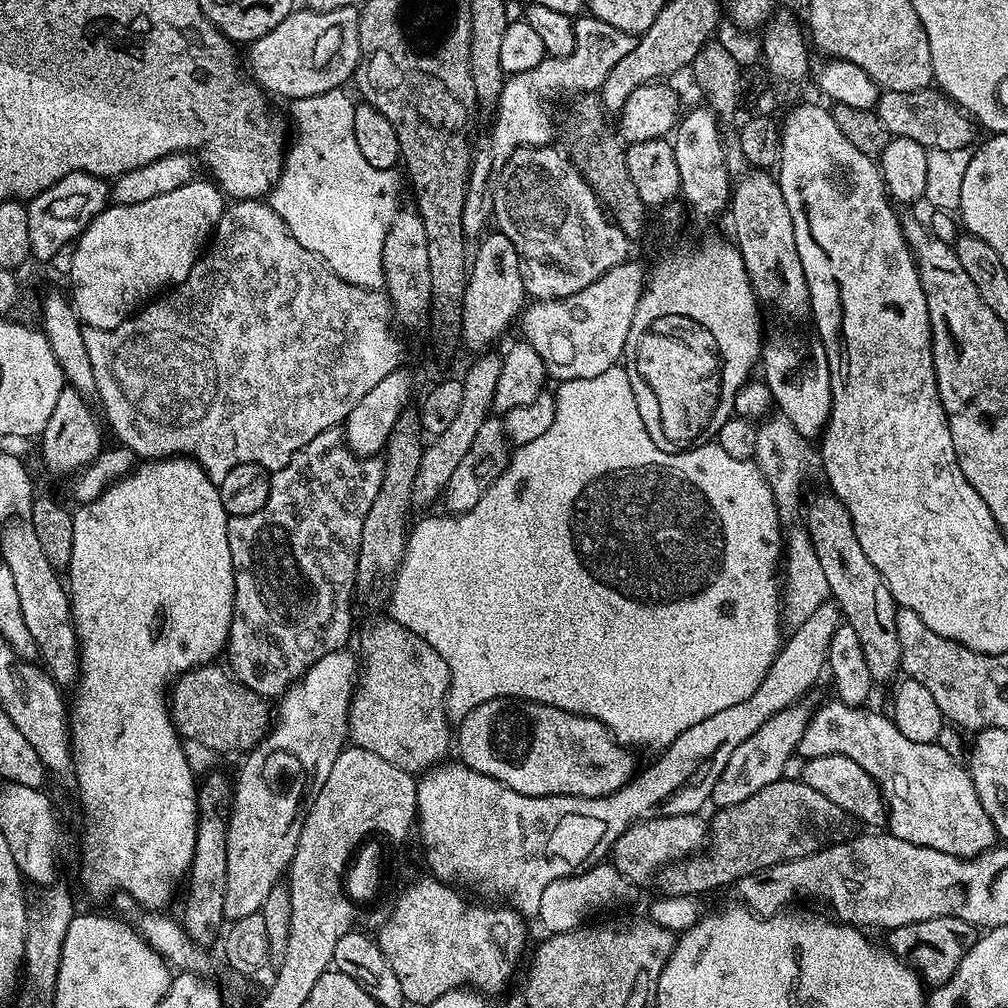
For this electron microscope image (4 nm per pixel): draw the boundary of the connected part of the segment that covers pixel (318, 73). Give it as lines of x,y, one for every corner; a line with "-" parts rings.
355,7
329,12
303,11
293,10
285,20
278,22
278,26
274,26
274,30
270,30
270,34
262,34
262,38
247,45
247,71
251,79
259,84
265,93
273,97
285,96
285,101
288,102
310,98
314,94
326,94
335,88
343,89
344,83
347,80
349,83
355,77
356,67
360,64
360,17

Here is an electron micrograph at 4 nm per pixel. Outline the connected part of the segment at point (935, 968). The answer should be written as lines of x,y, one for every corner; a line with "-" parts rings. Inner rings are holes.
939,916
926,922
914,922
906,926
898,926
887,933
887,947
899,956
905,964
918,973
925,985
945,984
958,970
958,966
978,939
978,929
970,922
962,922
962,918

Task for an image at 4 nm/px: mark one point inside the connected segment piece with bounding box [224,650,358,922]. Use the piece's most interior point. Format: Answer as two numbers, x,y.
280,776

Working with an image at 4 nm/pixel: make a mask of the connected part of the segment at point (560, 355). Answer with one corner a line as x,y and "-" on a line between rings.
632,263
614,266
602,274
598,282
564,300
538,300
525,307
522,313
523,339
534,346
553,381
594,378
621,363
634,310
646,279
645,269

